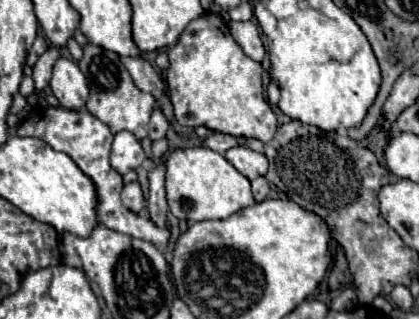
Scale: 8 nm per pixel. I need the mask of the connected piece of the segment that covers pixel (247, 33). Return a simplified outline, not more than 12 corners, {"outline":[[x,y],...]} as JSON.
{"outline":[[230,22],[242,50],[262,62],[264,44],[254,22]]}

